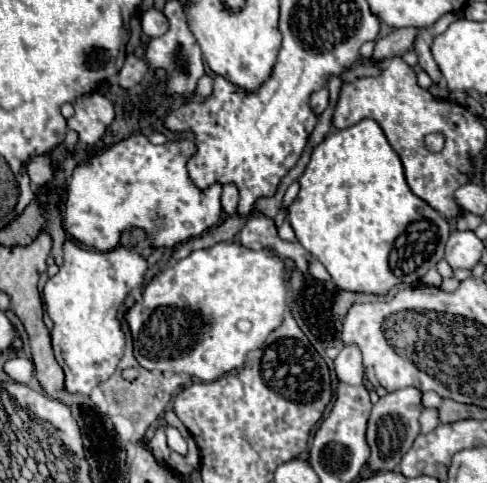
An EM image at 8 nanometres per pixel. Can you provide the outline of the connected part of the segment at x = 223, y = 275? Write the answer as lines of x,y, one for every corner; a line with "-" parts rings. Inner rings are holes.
218,242
212,248
204,248
204,250
194,250
188,258
178,260
174,266
166,268
164,272
160,272
154,280
150,280
150,284
144,290
144,298
142,302
136,302
130,312
126,314
130,330
132,330
132,338
134,338
134,356
138,360
140,366
148,368
148,370
160,370
160,372
184,372
190,374
192,378
198,378
202,382
212,382
218,380
220,376
224,376
230,370
236,370
244,364
248,352
258,350
270,332
274,332
282,320
284,320
284,310
286,310
286,268
284,268
284,258
280,258
278,254
274,254
272,250
250,250
246,246
242,246
240,242

